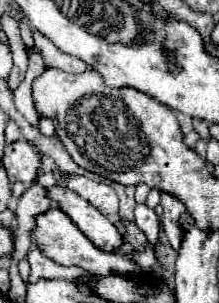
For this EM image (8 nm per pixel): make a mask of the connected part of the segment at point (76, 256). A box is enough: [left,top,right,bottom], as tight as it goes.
[33,207,135,275]

